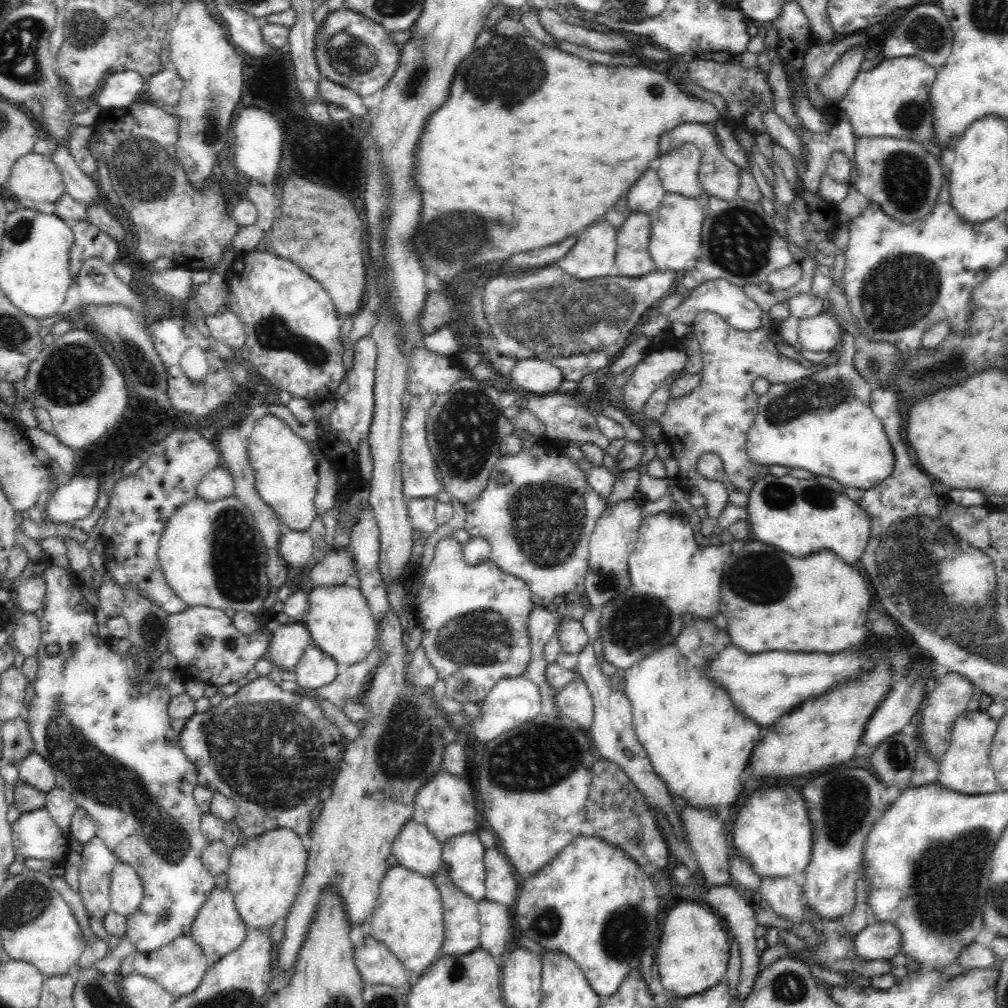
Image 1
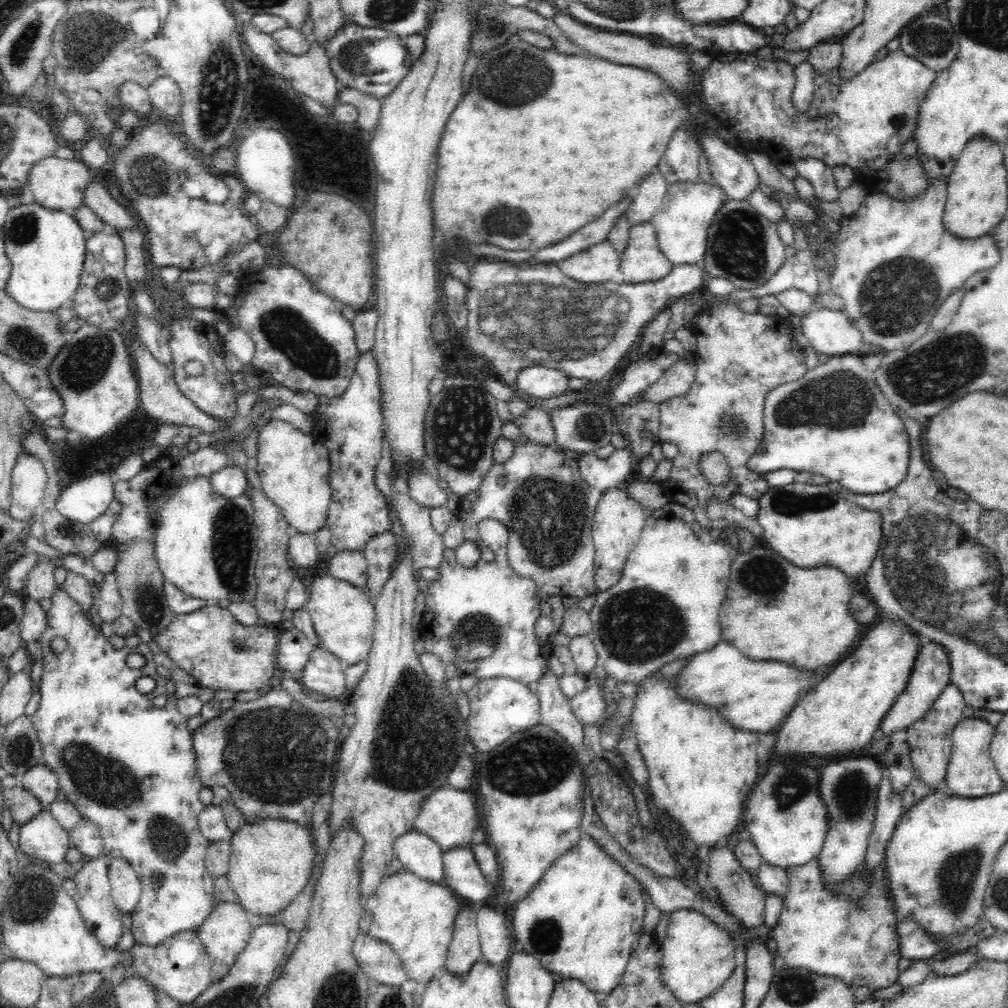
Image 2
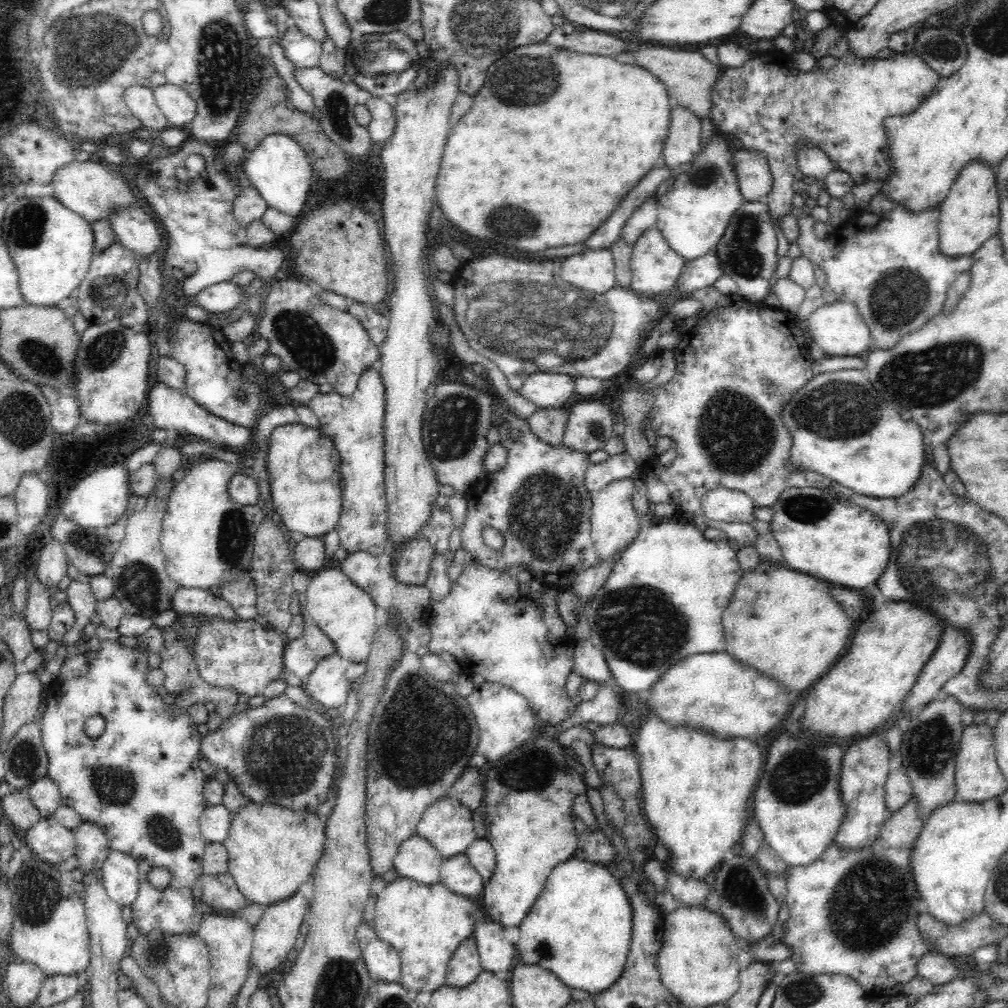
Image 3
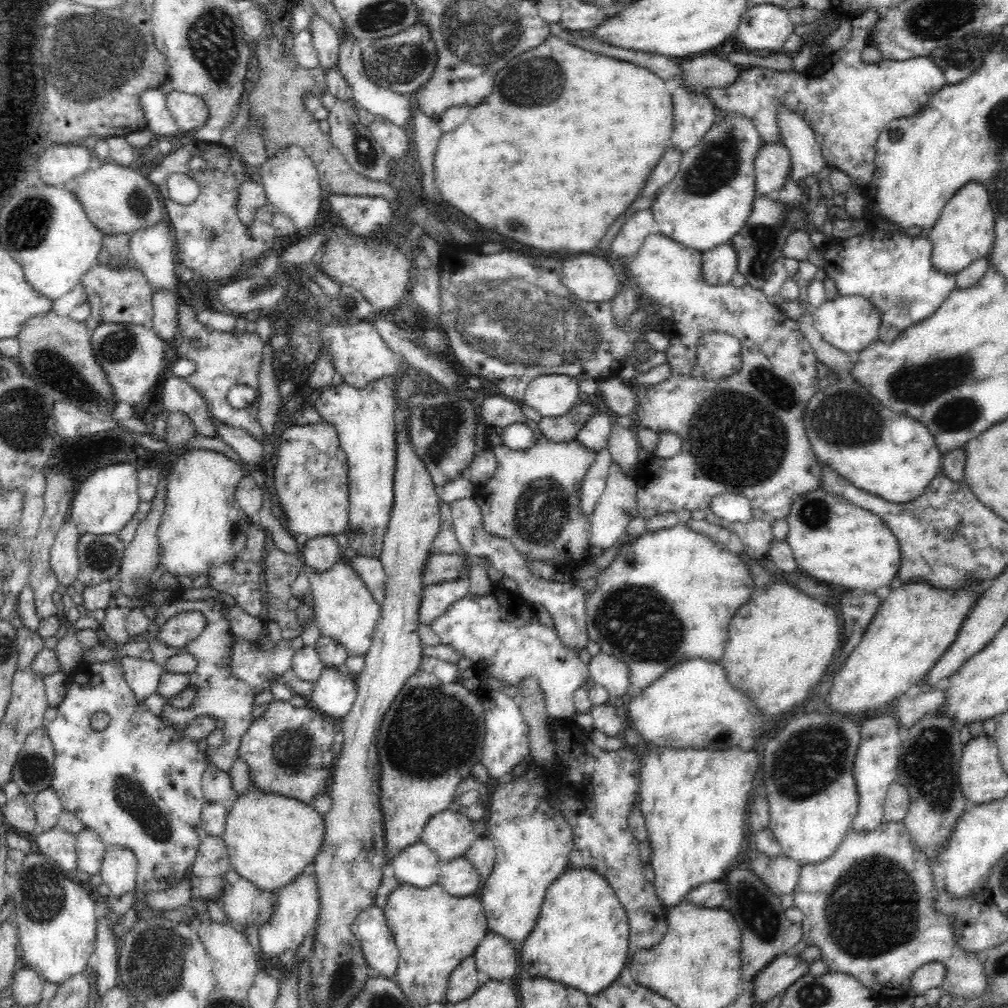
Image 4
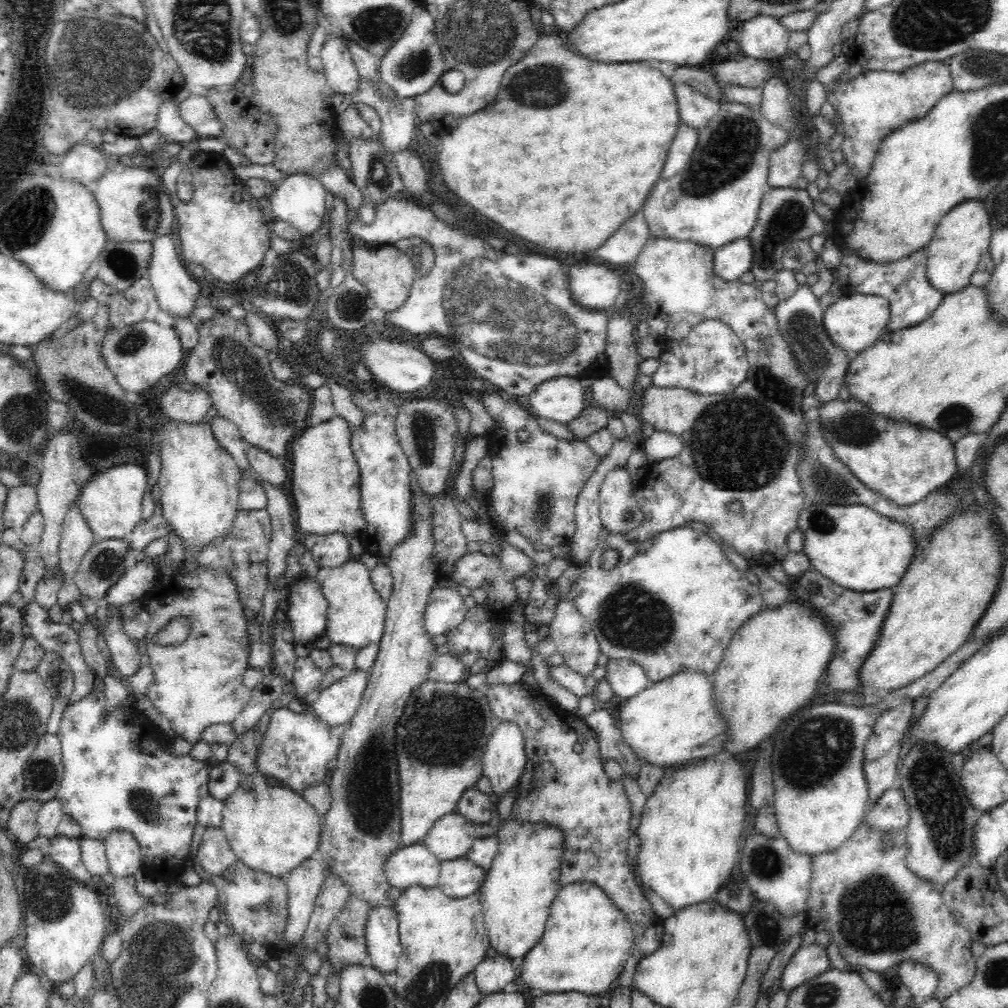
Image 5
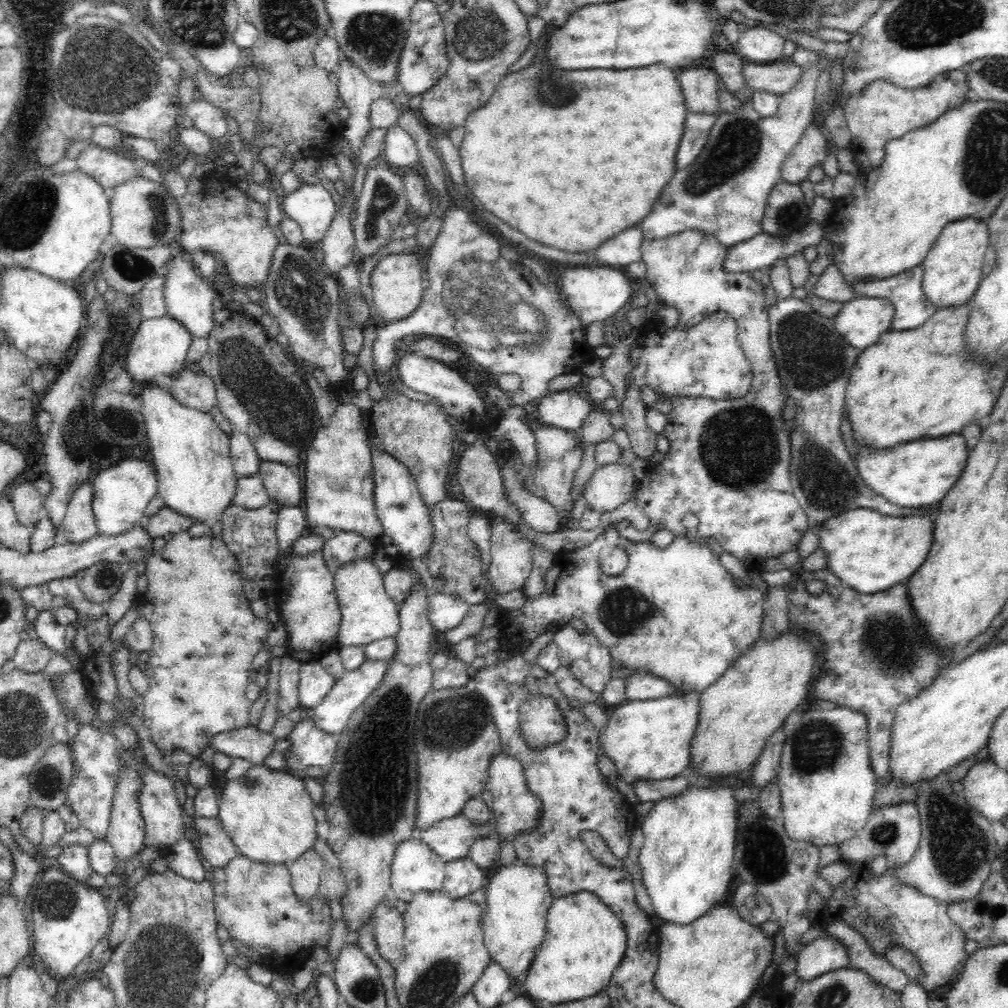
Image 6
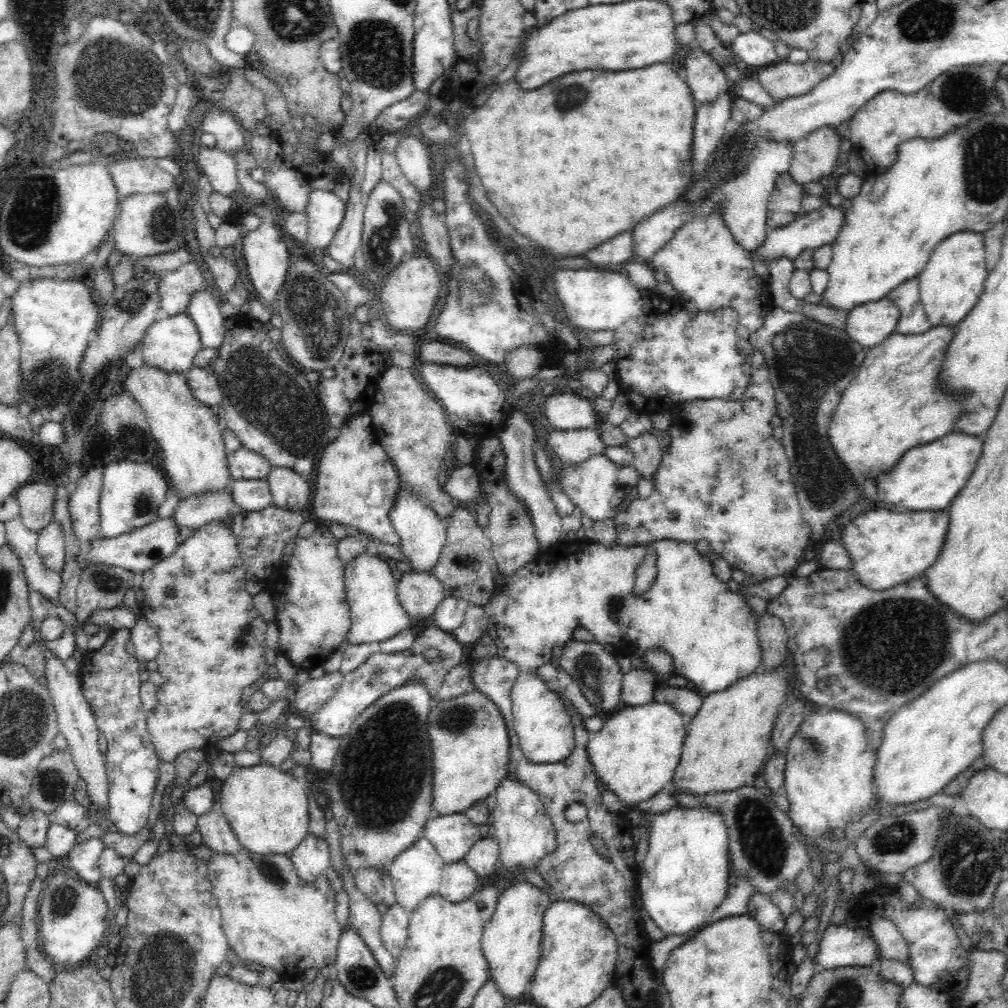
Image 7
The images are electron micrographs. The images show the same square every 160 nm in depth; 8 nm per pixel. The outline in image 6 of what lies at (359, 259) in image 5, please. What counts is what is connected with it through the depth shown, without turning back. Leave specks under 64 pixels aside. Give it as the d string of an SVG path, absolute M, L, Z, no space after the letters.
M410 251L386 255L378 261L369 274L372 288L371 303L378 321L396 322L416 310L424 292L424 286L422 286L424 268L423 262Z

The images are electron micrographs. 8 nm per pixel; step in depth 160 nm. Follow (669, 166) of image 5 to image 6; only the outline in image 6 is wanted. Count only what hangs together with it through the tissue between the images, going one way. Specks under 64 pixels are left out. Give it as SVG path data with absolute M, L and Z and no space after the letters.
M687 113L684 118L684 130L682 132L680 146L676 152L676 168L690 166L696 156L707 143L708 132L716 120L717 114Z

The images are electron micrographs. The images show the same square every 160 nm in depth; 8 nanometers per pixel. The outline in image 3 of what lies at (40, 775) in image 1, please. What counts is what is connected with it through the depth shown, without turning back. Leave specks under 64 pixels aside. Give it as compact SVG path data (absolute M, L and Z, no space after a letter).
M47 774L31 780L26 787L41 817L52 817L56 808L63 803L59 786Z

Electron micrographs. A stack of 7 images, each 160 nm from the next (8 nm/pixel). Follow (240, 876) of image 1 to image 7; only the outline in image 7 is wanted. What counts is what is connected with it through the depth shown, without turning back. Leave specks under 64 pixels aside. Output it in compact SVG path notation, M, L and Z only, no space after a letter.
M260 762L258 765L236 767L226 780L220 793L220 807L228 820L234 835L240 845L253 854L272 855L284 854L290 856L302 840L309 834L309 803L307 787L302 779L284 773L279 767Z

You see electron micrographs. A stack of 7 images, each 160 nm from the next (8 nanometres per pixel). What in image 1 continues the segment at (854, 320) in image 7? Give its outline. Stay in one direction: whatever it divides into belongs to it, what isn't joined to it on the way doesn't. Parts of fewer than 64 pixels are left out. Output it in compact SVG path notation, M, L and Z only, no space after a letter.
M822 312L810 318L800 319L798 329L798 344L806 351L820 353L832 352L845 332L835 317Z

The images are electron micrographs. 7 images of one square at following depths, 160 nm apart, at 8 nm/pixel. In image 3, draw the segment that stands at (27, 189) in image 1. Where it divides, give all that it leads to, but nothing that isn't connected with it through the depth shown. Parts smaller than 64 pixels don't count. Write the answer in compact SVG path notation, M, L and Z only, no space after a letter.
M72 160L72 162L56 168L52 174L51 185L54 187L52 197L89 223L100 220L100 218L107 218L114 208L126 208L130 204L139 206L134 190L124 182L124 178L120 174L112 173L104 166L94 163L94 160Z

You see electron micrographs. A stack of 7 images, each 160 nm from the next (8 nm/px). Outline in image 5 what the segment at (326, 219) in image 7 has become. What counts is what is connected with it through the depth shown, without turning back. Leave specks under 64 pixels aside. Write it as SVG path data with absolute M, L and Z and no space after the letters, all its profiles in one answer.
M290 172L267 199L273 218L285 220L300 231L310 234L320 226L327 190L307 172Z

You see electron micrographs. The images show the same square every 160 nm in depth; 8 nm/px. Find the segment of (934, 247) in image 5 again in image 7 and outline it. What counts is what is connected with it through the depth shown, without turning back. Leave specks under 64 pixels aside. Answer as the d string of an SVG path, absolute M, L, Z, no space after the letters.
M960 230L939 242L917 276L921 303L931 326L957 325L978 302L988 273L982 232Z

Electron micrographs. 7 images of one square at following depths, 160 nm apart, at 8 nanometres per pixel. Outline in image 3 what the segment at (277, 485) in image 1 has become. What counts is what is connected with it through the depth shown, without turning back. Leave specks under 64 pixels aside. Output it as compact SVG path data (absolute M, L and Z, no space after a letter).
M293 423L274 428L266 443L264 477L272 498L268 507L280 514L288 530L322 538L336 526L342 510L341 458L332 439L319 428Z

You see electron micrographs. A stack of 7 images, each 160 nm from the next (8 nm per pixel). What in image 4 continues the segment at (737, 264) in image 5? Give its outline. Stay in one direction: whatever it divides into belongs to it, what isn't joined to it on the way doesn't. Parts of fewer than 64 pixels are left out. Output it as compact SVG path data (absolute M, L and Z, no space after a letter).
M731 243L719 244L700 256L702 279L710 285L730 283L736 271L736 251Z

